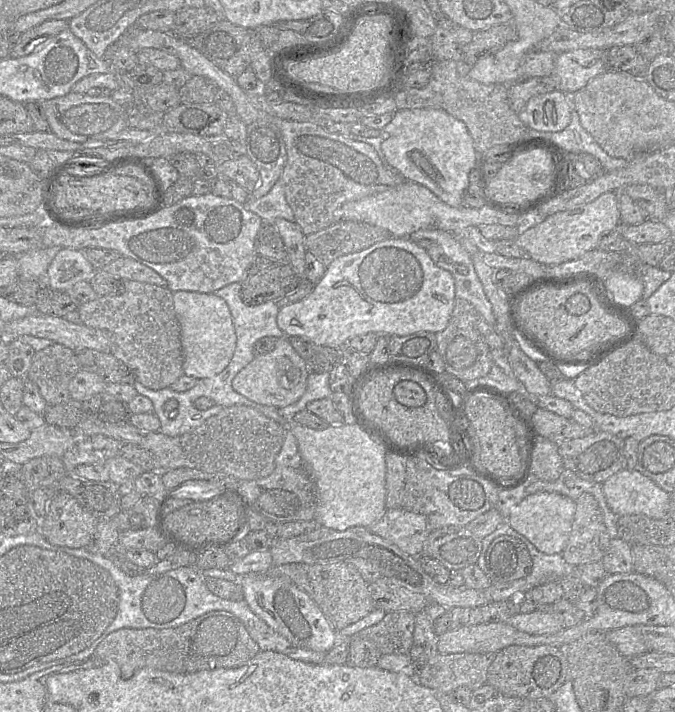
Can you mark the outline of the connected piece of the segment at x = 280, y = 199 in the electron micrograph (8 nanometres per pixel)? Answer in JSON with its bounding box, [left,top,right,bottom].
[246,179,294,222]

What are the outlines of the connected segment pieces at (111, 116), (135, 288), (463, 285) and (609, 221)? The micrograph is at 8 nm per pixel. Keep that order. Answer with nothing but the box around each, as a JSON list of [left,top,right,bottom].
[[41,91,127,142],[78,280,184,389],[410,230,495,327],[514,192,619,266]]

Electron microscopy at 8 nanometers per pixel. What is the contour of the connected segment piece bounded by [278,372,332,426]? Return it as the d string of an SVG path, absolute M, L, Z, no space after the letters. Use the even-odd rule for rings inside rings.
M329 372L310 373L307 379L305 393L295 403L278 409L278 412L286 420L286 426L289 426L293 422L295 414L305 410L309 402L330 398L331 394Z

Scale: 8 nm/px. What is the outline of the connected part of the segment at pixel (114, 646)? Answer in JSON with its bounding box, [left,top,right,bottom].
[91,610,260,679]

